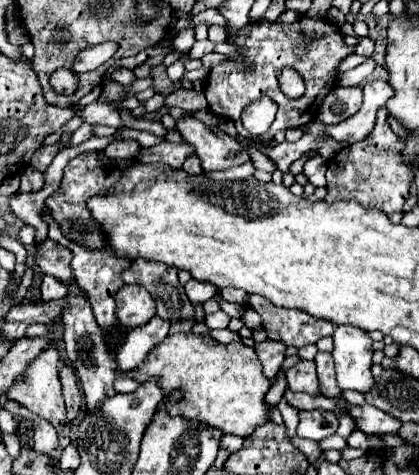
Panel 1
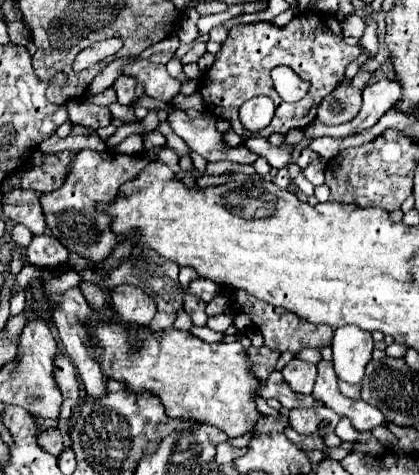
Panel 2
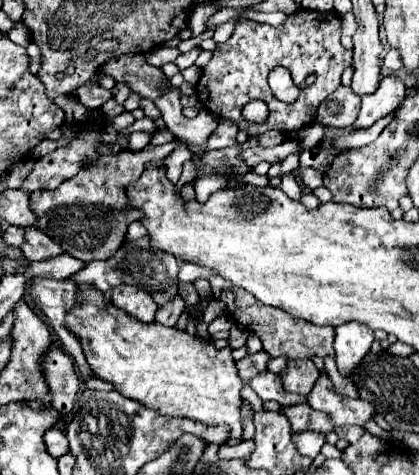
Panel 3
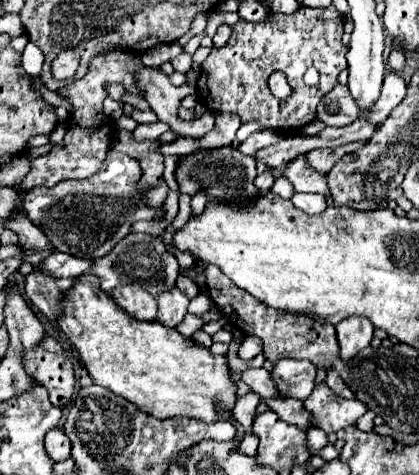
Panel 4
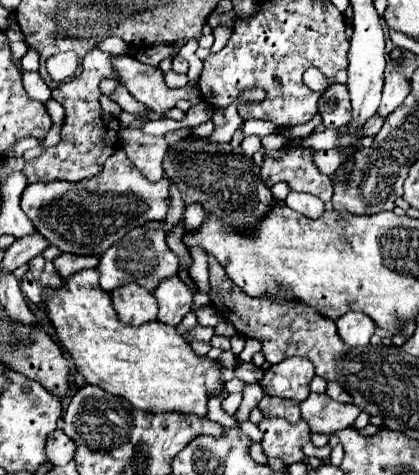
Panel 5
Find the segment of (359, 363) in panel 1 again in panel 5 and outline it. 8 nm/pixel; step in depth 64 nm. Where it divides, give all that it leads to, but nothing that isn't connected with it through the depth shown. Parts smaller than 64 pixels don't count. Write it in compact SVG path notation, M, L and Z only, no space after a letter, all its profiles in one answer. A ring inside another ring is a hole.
M346 312L336 320L338 334L348 346L366 346L370 342L370 336L376 330L376 324L370 316L362 312Z

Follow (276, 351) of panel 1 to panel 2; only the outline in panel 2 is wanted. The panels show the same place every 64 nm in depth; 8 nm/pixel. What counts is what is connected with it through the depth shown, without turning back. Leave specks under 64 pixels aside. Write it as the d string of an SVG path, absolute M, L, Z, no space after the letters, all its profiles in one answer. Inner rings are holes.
M250 346L246 352L248 352L248 360L250 360L250 372L258 380L264 380L264 376L268 376L274 370L276 360L280 358L280 352L272 352L270 348L264 348L264 346L260 346L260 348Z

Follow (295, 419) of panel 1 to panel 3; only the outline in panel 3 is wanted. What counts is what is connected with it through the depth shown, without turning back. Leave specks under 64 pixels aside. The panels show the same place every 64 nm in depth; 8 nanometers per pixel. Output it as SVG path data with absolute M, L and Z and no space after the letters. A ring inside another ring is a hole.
M315 431L293 433L292 440L298 452L308 458L316 458L320 454L320 448L326 443L325 434Z

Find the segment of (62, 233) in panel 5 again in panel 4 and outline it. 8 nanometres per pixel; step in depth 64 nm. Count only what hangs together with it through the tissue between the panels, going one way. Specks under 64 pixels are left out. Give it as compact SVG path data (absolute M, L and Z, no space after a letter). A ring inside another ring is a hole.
M110 150L96 176L88 180L64 180L52 188L36 186L24 192L22 208L58 252L96 260L108 254L114 244L130 232L134 220L152 220L164 216L164 208L152 208L144 202L146 190L138 188L140 176L142 170L136 160L128 158L128 154L122 154L118 150Z

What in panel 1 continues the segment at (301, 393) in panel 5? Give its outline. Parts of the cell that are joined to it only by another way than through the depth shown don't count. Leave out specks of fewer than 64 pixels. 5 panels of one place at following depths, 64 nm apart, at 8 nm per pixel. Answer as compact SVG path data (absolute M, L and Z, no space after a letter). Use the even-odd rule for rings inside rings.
M300 360L294 366L290 366L286 372L286 382L288 388L294 392L306 392L316 396L318 394L318 384L316 384L316 364Z

